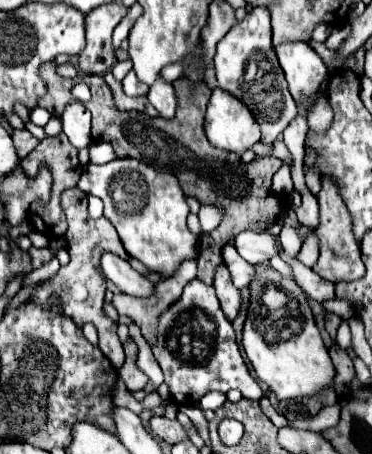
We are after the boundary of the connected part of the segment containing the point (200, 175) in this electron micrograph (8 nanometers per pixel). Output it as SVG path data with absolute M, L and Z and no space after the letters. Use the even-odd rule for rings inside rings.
M44 62L40 66L40 78L46 84L46 94L40 96L40 100L38 100L40 108L46 108L50 114L60 116L60 110L64 110L64 106L72 100L74 84L86 82L90 86L90 92L92 92L92 98L86 102L86 108L92 112L92 138L98 138L100 142L112 144L116 156L122 156L122 158L132 156L132 158L138 158L142 162L148 162L156 170L176 174L186 196L194 196L194 198L198 198L200 204L212 204L212 206L218 206L218 208L224 210L224 218L222 218L220 226L208 234L210 244L200 246L200 252L198 252L198 276L202 278L202 282L212 284L216 268L224 262L222 260L222 248L226 246L226 242L230 238L236 238L244 230L252 230L252 224L256 224L258 230L264 230L270 220L278 218L282 214L282 210L288 208L286 196L276 194L274 188L272 188L272 176L280 170L282 160L270 156L270 158L256 158L256 160L246 164L246 162L240 160L240 156L236 152L220 150L220 148L216 148L208 142L208 138L204 134L204 114L206 114L206 106L208 106L208 100L210 100L210 94L212 94L212 90L208 90L208 86L204 86L204 84L190 86L190 82L186 78L174 80L172 86L178 86L178 110L176 110L176 116L172 120L162 120L162 118L150 118L150 116L140 114L140 112L120 112L120 110L116 110L116 106L112 102L112 92L110 92L110 88L108 88L108 84L104 82L102 76L62 78L62 76L58 76L56 68L58 68L56 62Z

